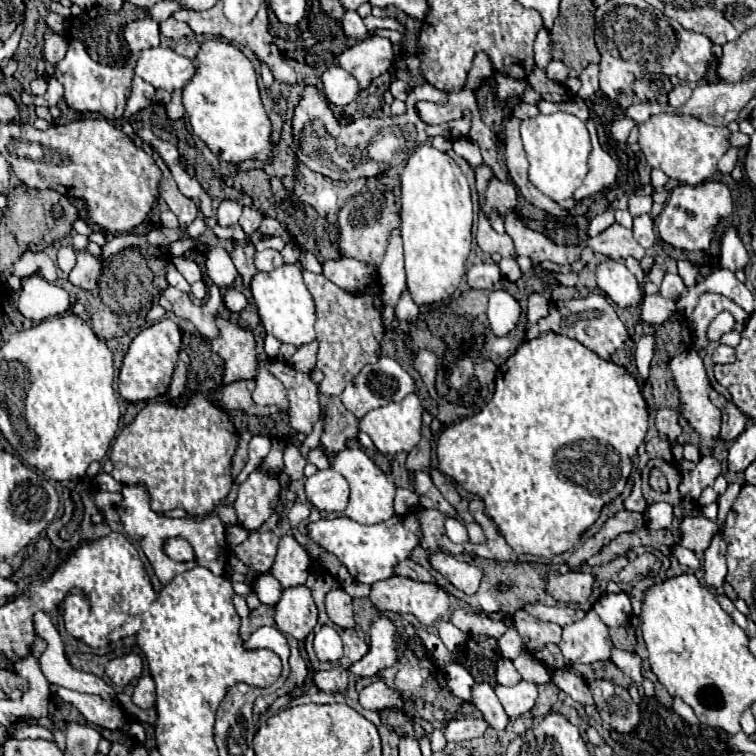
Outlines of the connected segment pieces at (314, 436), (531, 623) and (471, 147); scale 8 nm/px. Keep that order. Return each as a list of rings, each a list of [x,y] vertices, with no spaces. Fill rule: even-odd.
[[[318,421],[316,425],[314,425],[314,429],[312,429],[312,433],[302,441],[302,445],[298,447],[300,449],[300,453],[302,453],[302,457],[308,457],[308,451],[312,451],[312,449],[316,449],[318,447],[318,443],[320,443],[320,433],[322,433],[322,421]]]
[[[524,609],[514,613],[514,621],[516,621],[514,627],[518,629],[518,633],[530,653],[544,649],[548,643],[560,643],[560,637],[562,637],[560,625],[538,621],[536,617],[528,615]]]
[[[468,137],[456,139],[456,141],[454,141],[454,151],[456,151],[460,157],[464,157],[472,167],[476,167],[476,165],[482,163],[482,155],[480,155],[478,143],[474,143],[474,141],[468,139]]]

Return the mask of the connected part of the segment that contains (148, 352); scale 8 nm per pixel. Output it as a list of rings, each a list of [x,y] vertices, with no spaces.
[[[168,317],[156,321],[148,329],[140,331],[132,339],[132,343],[124,355],[122,367],[120,367],[120,375],[118,375],[120,397],[130,401],[130,403],[136,403],[136,401],[148,401],[148,399],[154,399],[158,395],[164,395],[170,387],[172,371],[174,371],[180,347],[182,347],[180,327]]]

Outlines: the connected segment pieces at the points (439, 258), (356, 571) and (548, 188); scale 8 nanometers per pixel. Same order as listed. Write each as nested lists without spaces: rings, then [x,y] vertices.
[[[424,143],[406,163],[402,175],[402,239],[404,239],[404,259],[406,259],[406,285],[408,293],[412,295],[414,303],[418,307],[432,305],[440,301],[449,301],[460,279],[466,273],[466,259],[472,248],[473,206],[471,192],[466,175],[460,171],[460,167],[454,163],[454,159],[448,153],[442,153],[434,149],[432,145]]]
[[[406,513],[406,515],[392,515],[392,519],[366,527],[366,525],[358,525],[356,521],[348,519],[348,517],[324,517],[318,521],[312,521],[306,525],[306,533],[308,537],[326,553],[334,555],[340,565],[344,565],[348,569],[348,573],[358,579],[358,581],[382,581],[394,575],[394,567],[406,559],[412,549],[416,545],[420,545],[422,535],[420,535],[420,521],[418,521],[418,513]]]
[[[564,111],[536,115],[522,121],[520,135],[530,161],[528,179],[534,183],[534,187],[558,203],[572,197],[588,173],[588,155],[592,151],[584,121]]]

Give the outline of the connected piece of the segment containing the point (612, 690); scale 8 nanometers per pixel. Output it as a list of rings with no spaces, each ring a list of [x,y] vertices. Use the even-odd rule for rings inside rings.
[[[592,681],[590,691],[596,701],[596,709],[604,723],[618,733],[630,733],[640,723],[640,709],[632,701],[628,689],[610,681]]]

